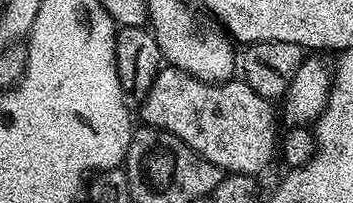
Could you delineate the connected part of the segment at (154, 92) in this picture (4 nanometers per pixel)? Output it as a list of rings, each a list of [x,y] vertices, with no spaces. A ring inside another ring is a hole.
[[[170,66],[160,67],[157,78],[149,90],[149,94],[141,105],[144,125],[171,132],[185,146],[189,146],[197,154],[201,154],[209,162],[223,169],[224,173],[245,174],[258,177],[277,156],[277,134],[275,138],[275,120],[277,124],[277,108],[272,101],[261,98],[257,90],[248,86],[242,78],[224,80],[221,84],[210,84],[204,80],[193,78],[189,73]]]

